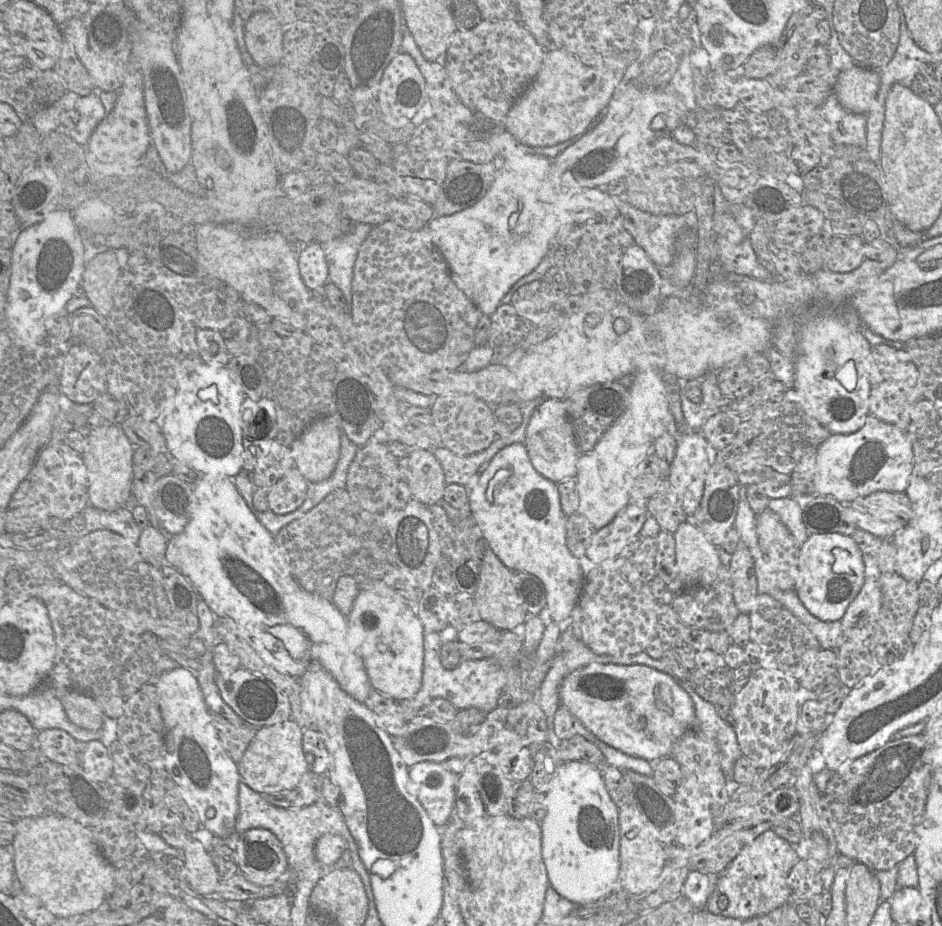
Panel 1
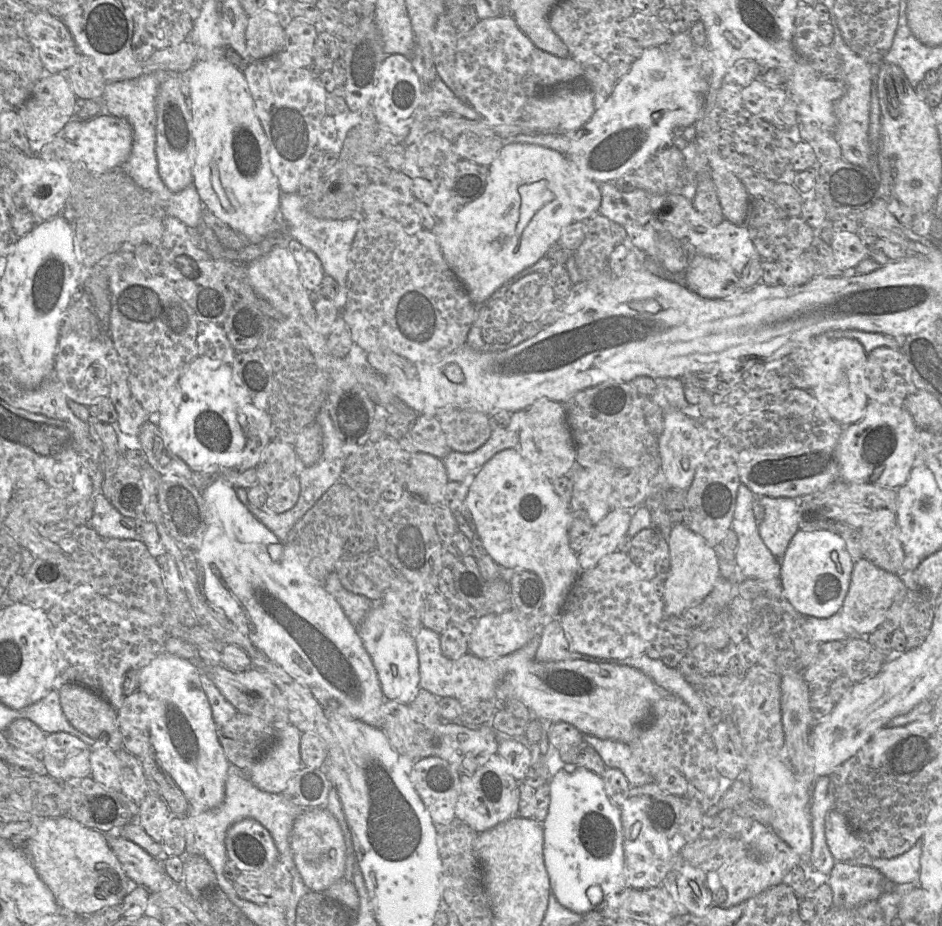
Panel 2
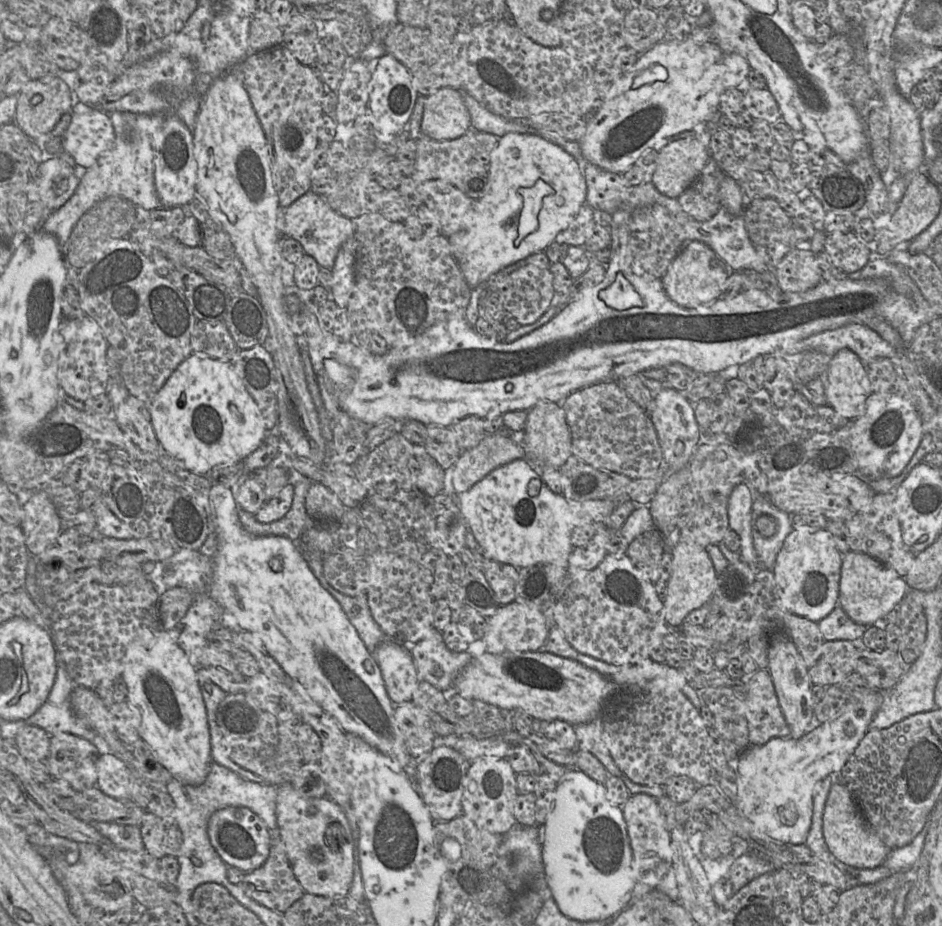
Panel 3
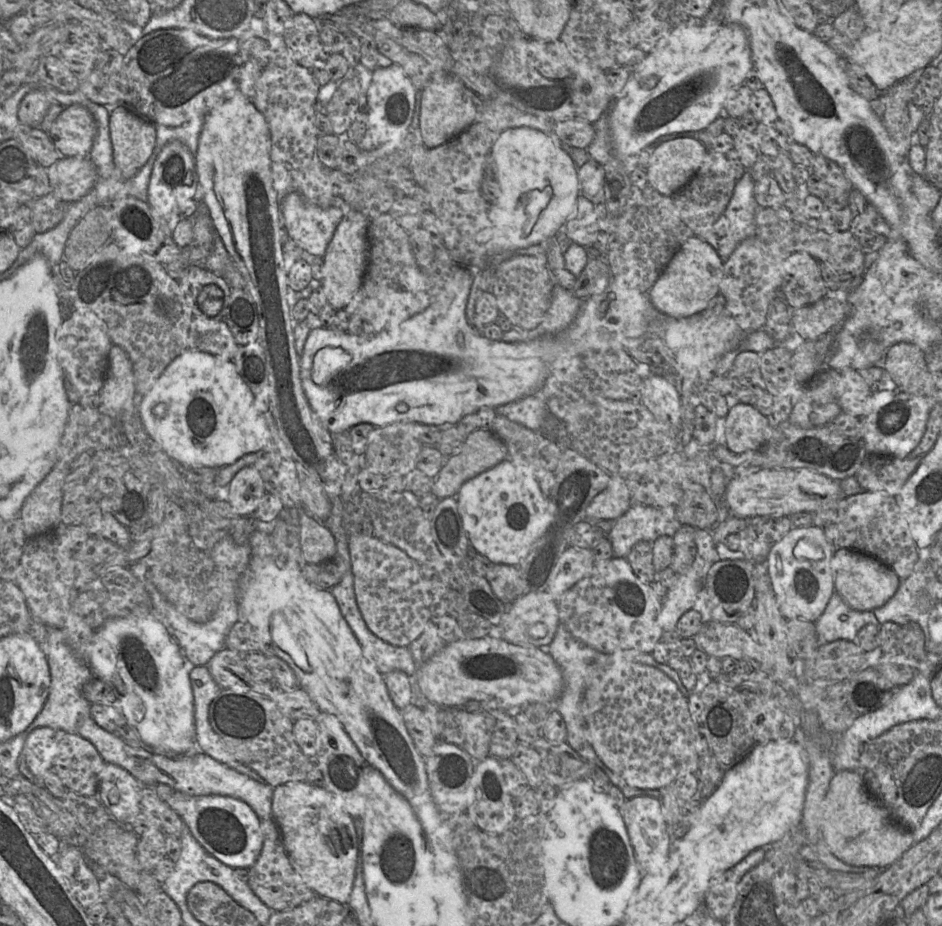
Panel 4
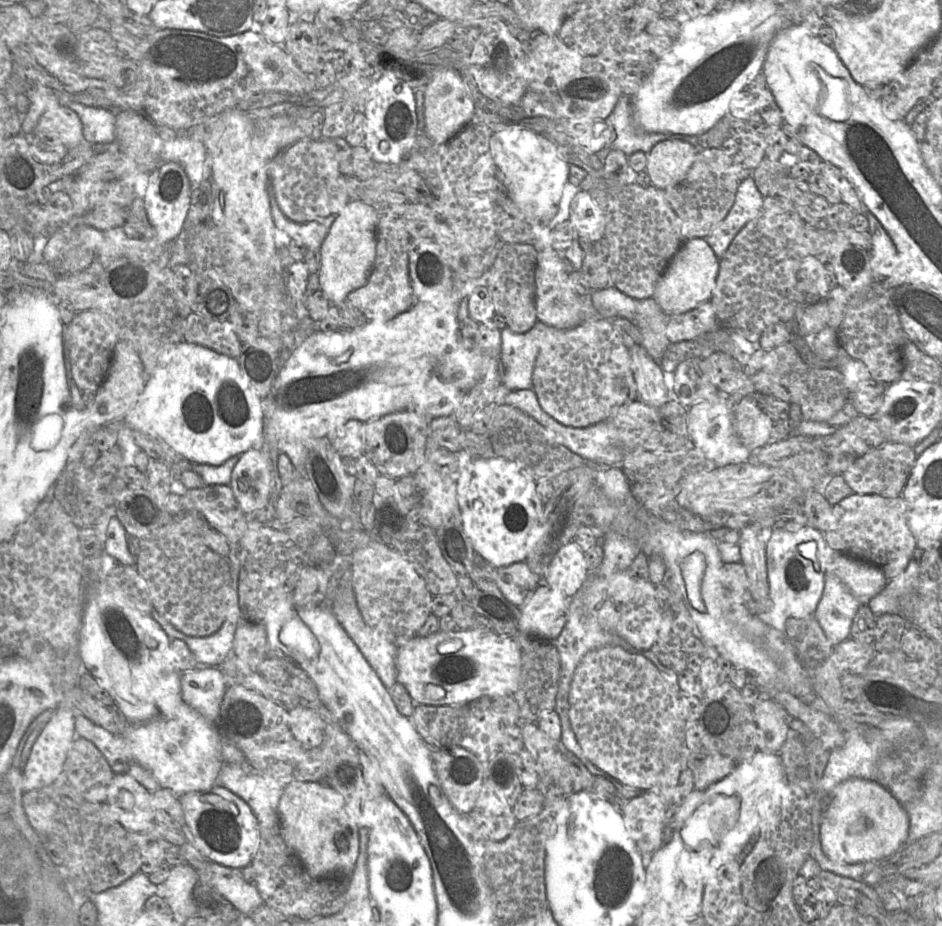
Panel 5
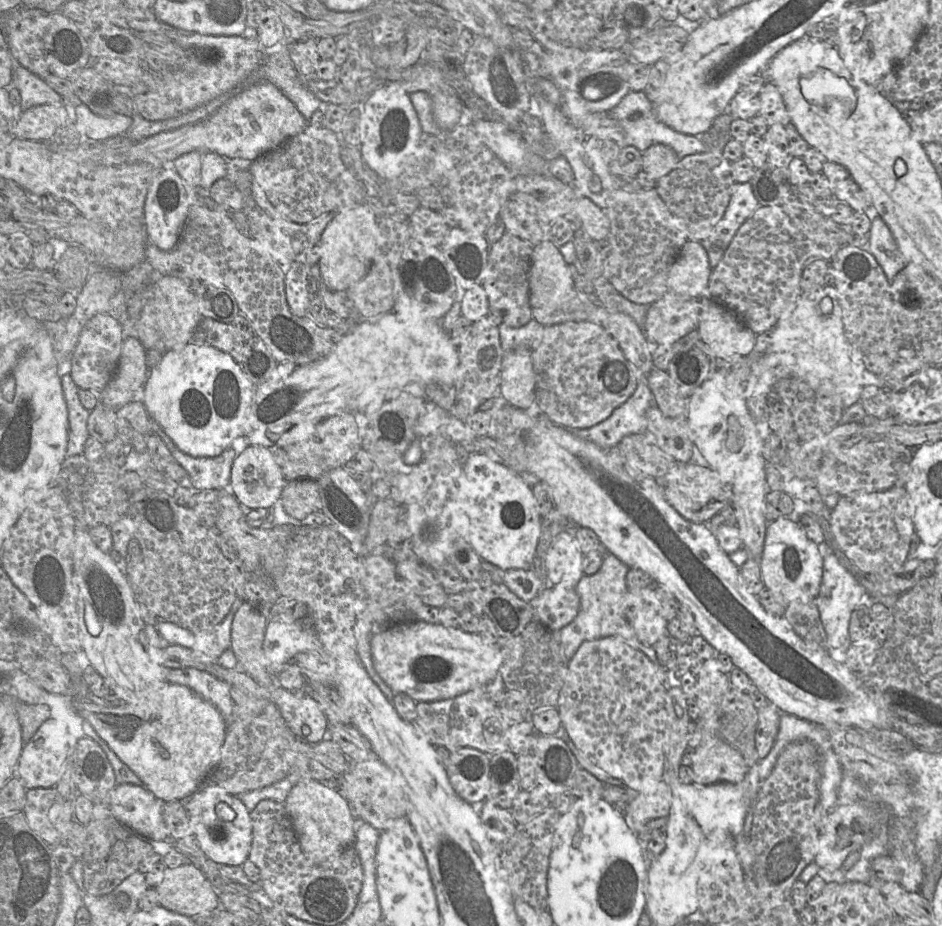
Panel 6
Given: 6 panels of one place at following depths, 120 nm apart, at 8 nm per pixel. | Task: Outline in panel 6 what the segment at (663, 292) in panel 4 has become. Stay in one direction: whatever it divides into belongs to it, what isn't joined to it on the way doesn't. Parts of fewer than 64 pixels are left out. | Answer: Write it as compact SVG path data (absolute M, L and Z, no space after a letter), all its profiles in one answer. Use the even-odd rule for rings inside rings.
M686 241L670 267L667 284L670 291L701 299L707 295L712 268L704 247L695 241Z

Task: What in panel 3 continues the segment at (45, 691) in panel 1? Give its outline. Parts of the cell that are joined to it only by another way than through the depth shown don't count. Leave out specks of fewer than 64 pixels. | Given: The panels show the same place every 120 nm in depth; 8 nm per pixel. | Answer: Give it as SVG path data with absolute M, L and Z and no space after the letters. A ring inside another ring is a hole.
M58 661L55 680L48 698L33 715L24 719L24 723L40 727L49 735L70 733L82 737L93 743L100 753L108 752L103 739L96 731L73 712L70 694L75 686L77 685Z

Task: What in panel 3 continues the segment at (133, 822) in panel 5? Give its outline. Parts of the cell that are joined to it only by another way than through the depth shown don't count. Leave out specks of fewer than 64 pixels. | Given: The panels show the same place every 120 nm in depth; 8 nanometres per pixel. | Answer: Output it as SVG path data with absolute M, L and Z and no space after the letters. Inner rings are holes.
M102 752L97 762L97 786L116 799L130 799L130 769L115 755Z

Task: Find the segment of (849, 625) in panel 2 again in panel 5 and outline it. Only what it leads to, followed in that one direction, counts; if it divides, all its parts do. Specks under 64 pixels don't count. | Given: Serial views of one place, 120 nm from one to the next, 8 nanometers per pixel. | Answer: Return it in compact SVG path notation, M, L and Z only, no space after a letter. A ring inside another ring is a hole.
M833 552L828 571L833 572L860 603L866 606L888 583L877 566L841 552Z

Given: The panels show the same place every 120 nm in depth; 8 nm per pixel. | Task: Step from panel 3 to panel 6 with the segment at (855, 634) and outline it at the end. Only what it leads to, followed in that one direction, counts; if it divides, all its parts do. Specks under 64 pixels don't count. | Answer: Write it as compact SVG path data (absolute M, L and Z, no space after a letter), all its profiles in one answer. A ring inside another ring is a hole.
M826 544L819 545L823 555L823 575L820 589L814 603L816 604L823 628L827 637L829 651L842 648L849 638L849 622L851 613L861 602L869 602L867 592L858 579L849 572L838 560Z

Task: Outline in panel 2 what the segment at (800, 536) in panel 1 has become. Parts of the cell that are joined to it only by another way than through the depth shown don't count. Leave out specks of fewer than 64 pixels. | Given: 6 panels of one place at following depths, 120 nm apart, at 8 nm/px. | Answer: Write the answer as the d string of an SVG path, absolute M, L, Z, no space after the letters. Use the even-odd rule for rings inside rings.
M760 496L765 516L758 525L759 535L772 553L781 559L791 539L799 528L797 522L797 502L800 499L788 497Z

